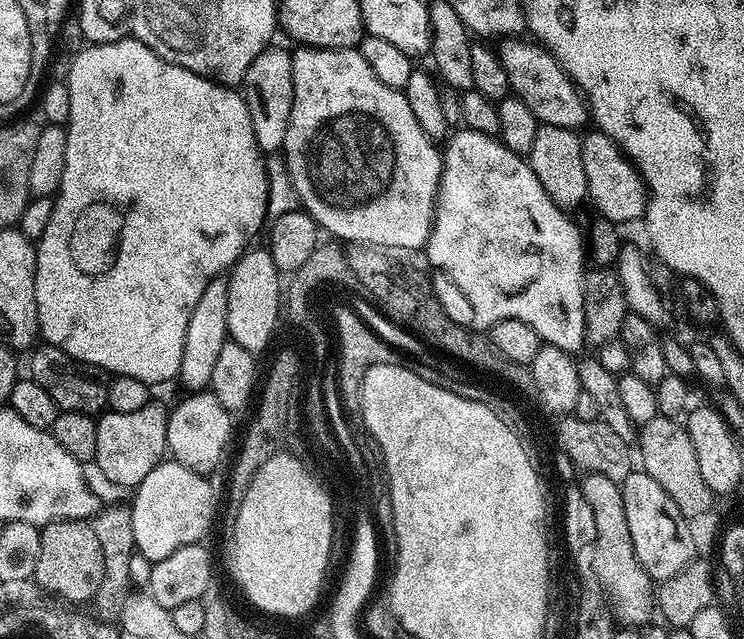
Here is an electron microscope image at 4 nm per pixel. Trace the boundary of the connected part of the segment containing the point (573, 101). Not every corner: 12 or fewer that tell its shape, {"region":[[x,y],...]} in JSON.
{"region":[[498,48],[511,95],[541,124],[580,130],[588,101],[547,48]]}

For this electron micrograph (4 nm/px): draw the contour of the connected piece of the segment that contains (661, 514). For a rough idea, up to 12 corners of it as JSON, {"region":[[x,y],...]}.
{"region":[[643,470],[619,481],[653,581],[697,559],[689,517]]}

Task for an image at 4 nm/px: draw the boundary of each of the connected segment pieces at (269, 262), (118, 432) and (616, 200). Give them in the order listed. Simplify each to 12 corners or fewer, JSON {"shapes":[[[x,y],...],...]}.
{"shapes":[[[267,247],[227,273],[224,322],[260,354],[282,320],[282,273]],[[156,402],[97,419],[94,467],[135,490],[168,451]],[[606,133],[581,139],[587,199],[627,226],[648,186]]]}

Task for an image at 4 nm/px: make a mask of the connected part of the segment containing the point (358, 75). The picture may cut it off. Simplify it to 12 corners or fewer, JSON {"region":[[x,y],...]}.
{"region":[[297,47],[282,155],[340,242],[423,249],[444,161],[356,48]]}

